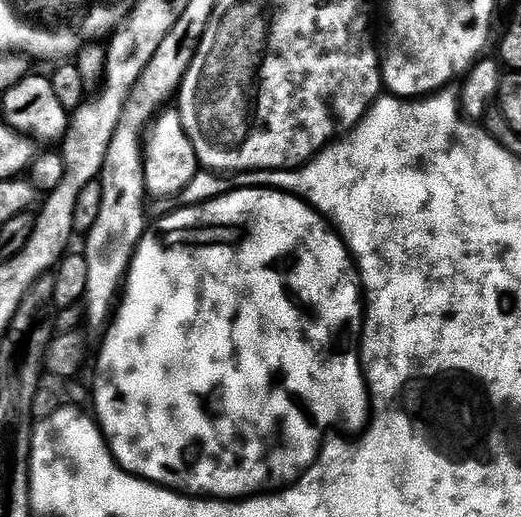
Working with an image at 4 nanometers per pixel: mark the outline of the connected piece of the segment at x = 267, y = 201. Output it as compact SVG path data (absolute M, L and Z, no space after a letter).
M238 187L236 191L228 191L217 199L200 203L198 207L174 209L160 217L161 235L153 229L146 230L133 255L123 287L123 298L112 320L113 328L106 333L101 356L97 359L93 403L97 406L95 418L109 445L109 452L121 469L130 475L190 497L240 501L291 487L316 461L327 435L325 430L336 425L337 407L333 403L370 406L359 354L363 288L355 260L336 230L304 199L298 199L287 191L268 187Z

